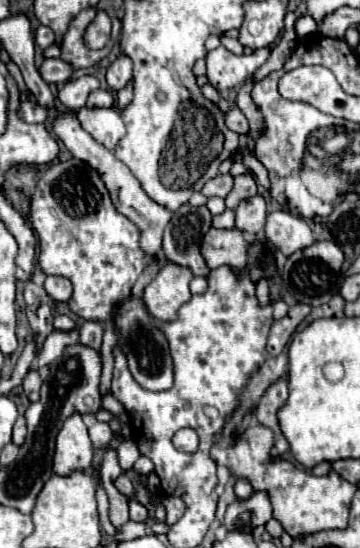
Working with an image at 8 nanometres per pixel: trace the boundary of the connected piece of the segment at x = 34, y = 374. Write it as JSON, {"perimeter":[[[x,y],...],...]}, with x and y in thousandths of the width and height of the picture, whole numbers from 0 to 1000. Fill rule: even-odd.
{"perimeter":[[[81,673],[81,681],[64,692],[64,714],[86,732],[108,728],[108,706],[114,706],[114,681],[103,673]]]}

